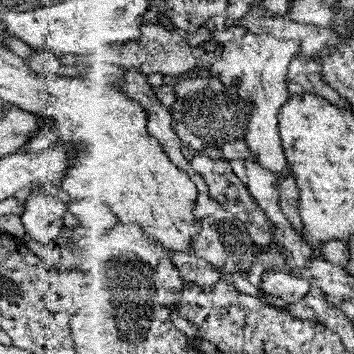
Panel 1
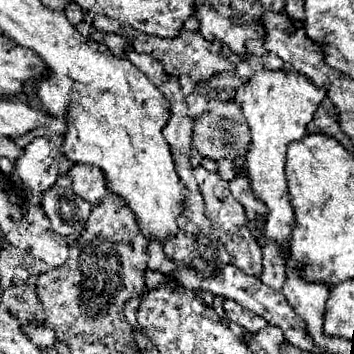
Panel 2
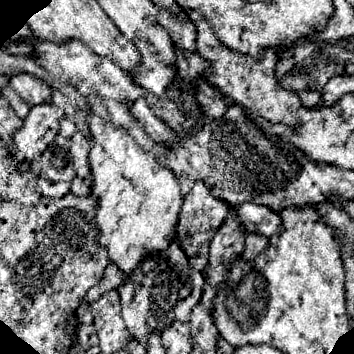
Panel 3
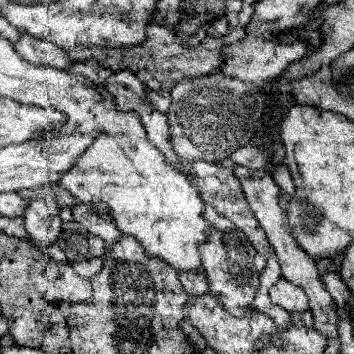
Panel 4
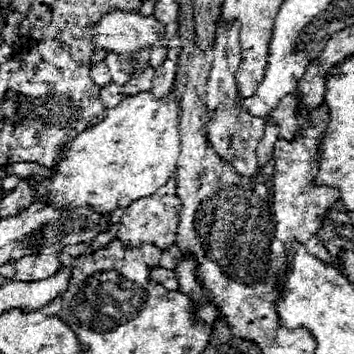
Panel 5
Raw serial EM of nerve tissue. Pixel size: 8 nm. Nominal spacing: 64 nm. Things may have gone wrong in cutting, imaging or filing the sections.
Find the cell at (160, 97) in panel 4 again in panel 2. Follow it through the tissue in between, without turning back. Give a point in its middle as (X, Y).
(197, 102)

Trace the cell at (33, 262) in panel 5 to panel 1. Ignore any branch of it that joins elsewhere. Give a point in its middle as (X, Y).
(290, 289)

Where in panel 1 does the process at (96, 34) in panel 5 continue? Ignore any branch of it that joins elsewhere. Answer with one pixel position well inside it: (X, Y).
(42, 217)

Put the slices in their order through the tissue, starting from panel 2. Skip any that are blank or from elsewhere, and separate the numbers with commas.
2, 1, 4, 3, 5

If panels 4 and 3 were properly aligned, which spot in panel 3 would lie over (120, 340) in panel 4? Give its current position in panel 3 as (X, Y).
(26, 260)

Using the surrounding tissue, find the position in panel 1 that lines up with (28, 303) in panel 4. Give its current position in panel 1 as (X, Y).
(29, 309)

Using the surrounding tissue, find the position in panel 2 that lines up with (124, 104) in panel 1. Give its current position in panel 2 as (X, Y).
(147, 98)

